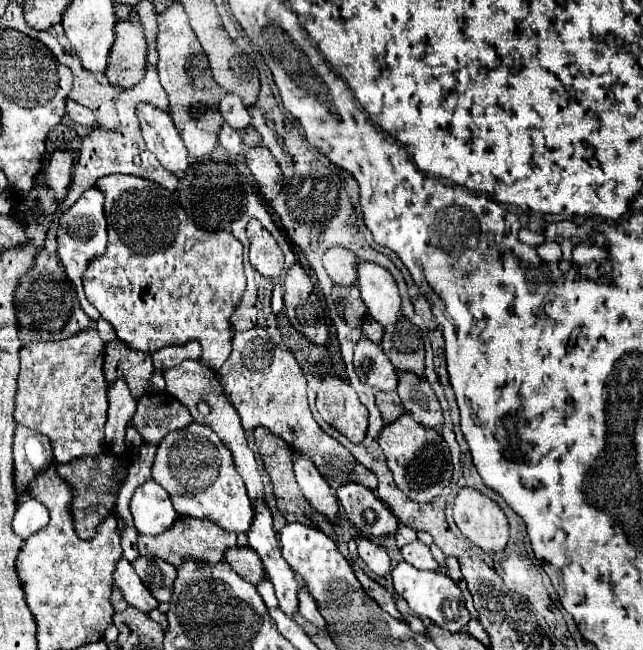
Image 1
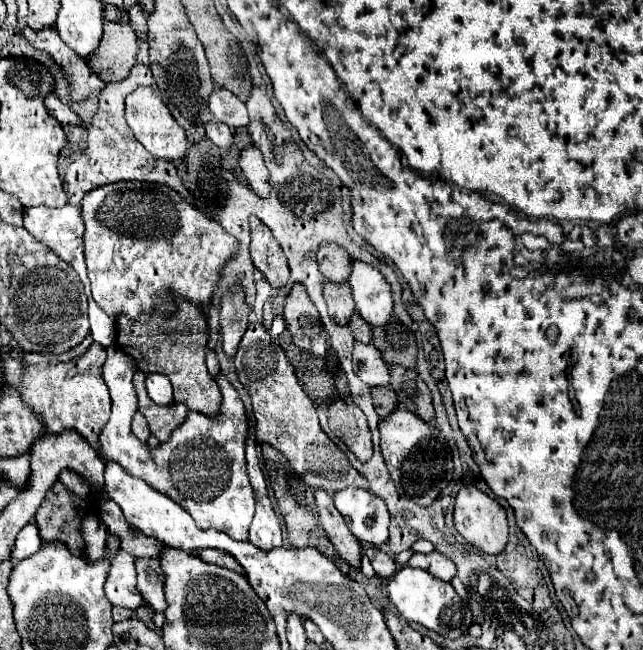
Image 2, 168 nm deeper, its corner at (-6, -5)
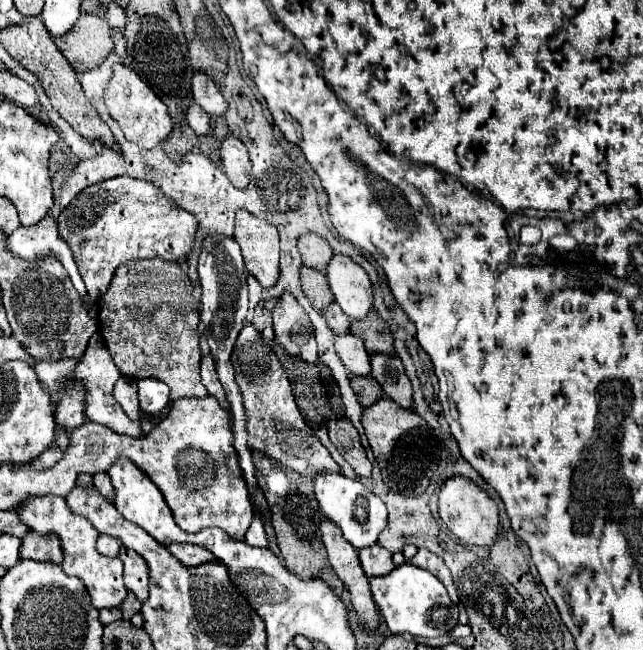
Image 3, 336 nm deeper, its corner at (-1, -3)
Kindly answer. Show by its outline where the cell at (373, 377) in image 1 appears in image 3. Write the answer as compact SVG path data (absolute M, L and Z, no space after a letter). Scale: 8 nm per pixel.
M344 334L344 336L336 336L334 338L334 348L336 354L340 356L342 364L358 376L368 376L370 374L370 354L366 352L366 348L362 346L362 340L352 336L352 334Z

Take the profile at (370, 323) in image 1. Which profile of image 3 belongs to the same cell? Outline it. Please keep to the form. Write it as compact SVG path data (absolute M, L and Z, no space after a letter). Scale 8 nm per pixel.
M330 302L326 306L326 310L322 312L322 316L326 318L326 322L328 322L328 326L332 328L334 334L350 332L348 330L350 328L350 318L346 318L346 314L342 314L342 310L340 310L340 306L336 302Z

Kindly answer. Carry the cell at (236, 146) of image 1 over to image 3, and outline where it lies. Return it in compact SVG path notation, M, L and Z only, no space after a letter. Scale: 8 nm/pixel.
M192 104L186 110L186 122L198 136L204 136L204 134L210 132L210 118L198 104Z

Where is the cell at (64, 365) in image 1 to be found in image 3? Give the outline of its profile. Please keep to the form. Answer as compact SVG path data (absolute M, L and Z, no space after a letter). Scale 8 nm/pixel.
M94 334L94 338L90 338L90 346L86 348L86 354L82 356L82 360L76 364L74 372L70 374L70 380L76 380L76 378L80 378L86 386L86 420L98 422L98 424L108 426L110 430L114 430L118 434L126 434L126 436L132 436L132 438L142 438L144 436L144 432L140 428L140 422L134 424L124 414L124 410L114 402L114 398L110 398L114 382L120 378L120 372L118 372L116 364L112 362L106 346L102 344L100 334Z

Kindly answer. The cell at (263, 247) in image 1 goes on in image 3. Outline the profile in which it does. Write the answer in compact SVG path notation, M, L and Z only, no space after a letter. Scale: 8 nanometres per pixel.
M246 210L236 212L234 240L240 244L246 270L262 288L272 288L278 280L278 230L266 220Z

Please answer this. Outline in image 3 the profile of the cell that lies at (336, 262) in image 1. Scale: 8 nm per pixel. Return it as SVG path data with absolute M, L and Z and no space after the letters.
M306 232L306 234L300 234L298 238L298 252L302 256L304 266L324 270L326 262L330 262L332 248L322 236L316 236L314 232Z

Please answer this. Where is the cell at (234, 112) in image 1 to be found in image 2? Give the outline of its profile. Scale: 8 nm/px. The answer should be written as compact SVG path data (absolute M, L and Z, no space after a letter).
M215 90L209 98L209 110L219 122L225 122L231 128L243 128L249 124L249 114L245 104L231 94L229 90Z

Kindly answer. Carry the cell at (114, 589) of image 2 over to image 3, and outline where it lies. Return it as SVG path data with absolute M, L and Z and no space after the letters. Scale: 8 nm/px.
M32 496L26 498L24 502L18 504L16 508L18 520L32 532L40 536L56 536L62 546L62 570L70 576L78 576L92 600L92 606L102 610L102 608L116 608L124 596L126 596L126 586L122 582L122 562L118 558L106 558L94 550L94 542L100 536L94 526L86 522L86 518L76 518L70 514L64 498L60 496Z

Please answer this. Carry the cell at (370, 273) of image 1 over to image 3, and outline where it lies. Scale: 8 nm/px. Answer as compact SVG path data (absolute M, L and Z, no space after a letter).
M334 254L328 268L326 280L336 304L352 320L366 318L372 310L372 284L368 274L352 260L342 254Z

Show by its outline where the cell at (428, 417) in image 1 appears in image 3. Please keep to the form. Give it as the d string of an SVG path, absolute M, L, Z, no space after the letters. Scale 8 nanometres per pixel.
M372 354L370 376L382 386L384 394L400 406L412 408L412 384L396 354Z

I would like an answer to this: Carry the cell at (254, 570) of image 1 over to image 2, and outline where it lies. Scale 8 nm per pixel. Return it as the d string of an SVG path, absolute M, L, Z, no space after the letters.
M215 548L203 550L203 552L199 552L199 558L205 560L205 562L211 562L211 564L217 564L217 566L223 566L223 568L229 568L229 570L235 570L235 572L239 572L239 574L245 576L245 570L239 566L239 562L231 554L223 552L223 550L215 550Z

